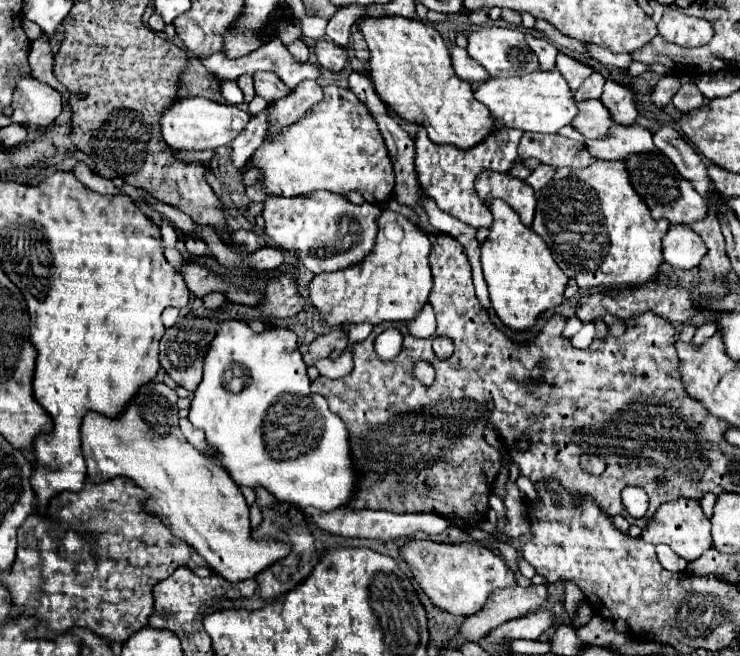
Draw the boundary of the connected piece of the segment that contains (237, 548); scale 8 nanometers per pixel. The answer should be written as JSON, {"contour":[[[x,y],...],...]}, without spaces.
{"contour":[[[148,381],[140,387],[140,391],[126,405],[124,413],[120,413],[118,417],[106,417],[102,413],[88,411],[82,419],[82,451],[88,467],[88,481],[104,483],[112,477],[132,479],[148,495],[144,501],[144,509],[156,515],[176,537],[192,545],[206,559],[212,571],[220,573],[228,581],[252,579],[256,573],[260,573],[260,569],[266,569],[268,565],[272,565],[272,561],[284,557],[288,547],[280,545],[280,541],[256,541],[250,537],[250,515],[240,487],[236,487],[236,483],[222,465],[214,463],[210,457],[202,455],[194,445],[184,441],[184,435],[176,425],[176,399],[178,395],[168,385]]]}

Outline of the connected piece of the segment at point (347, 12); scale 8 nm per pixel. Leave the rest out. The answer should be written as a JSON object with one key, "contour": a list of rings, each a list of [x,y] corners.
{"contour":[[[342,7],[340,13],[336,13],[332,21],[328,21],[326,27],[328,39],[332,39],[340,47],[345,47],[350,41],[350,29],[358,15],[360,15],[360,7]]]}

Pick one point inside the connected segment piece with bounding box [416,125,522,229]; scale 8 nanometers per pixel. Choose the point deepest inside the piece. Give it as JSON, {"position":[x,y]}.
{"position":[447,173]}

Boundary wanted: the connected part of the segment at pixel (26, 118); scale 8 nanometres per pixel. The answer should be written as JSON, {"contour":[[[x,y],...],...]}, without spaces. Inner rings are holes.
{"contour":[[[26,77],[16,85],[12,99],[12,121],[20,125],[50,125],[62,111],[62,97],[56,89]]]}

